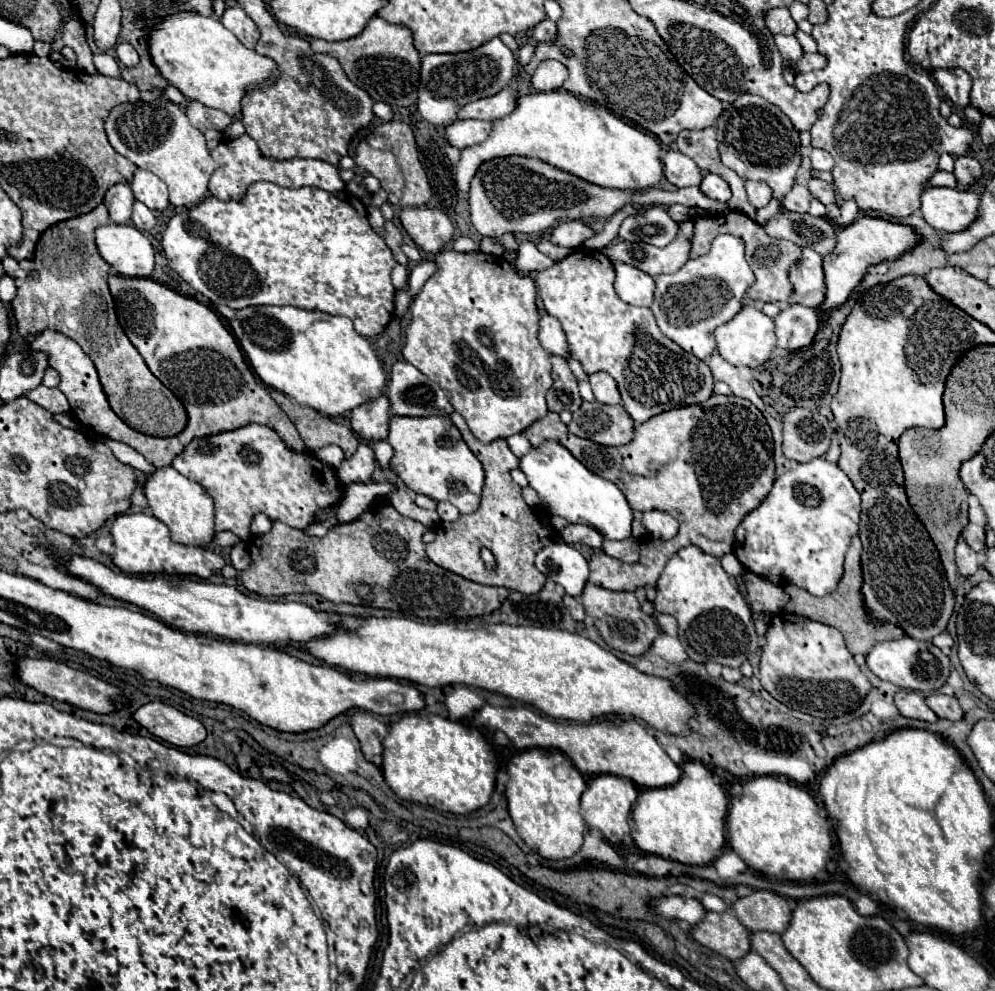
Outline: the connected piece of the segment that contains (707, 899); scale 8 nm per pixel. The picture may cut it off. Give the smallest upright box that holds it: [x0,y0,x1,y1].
[701,894,729,912]

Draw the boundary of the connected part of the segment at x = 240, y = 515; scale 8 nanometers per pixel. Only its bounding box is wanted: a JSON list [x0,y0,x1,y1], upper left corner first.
[171,424,343,540]

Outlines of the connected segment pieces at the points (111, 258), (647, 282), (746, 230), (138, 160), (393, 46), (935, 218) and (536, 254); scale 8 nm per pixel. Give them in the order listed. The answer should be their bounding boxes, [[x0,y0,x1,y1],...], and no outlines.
[[97,224,155,278],[613,262,655,308],[689,212,801,302],[105,102,217,206],[311,16,421,106],[921,188,979,232],[515,242,555,274]]

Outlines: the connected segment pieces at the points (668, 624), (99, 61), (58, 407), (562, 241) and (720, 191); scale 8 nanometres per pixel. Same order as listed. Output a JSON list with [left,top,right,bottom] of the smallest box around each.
[[657,614,677,636],[93,54,121,78],[27,386,69,414],[551,220,595,250],[701,174,731,202]]

